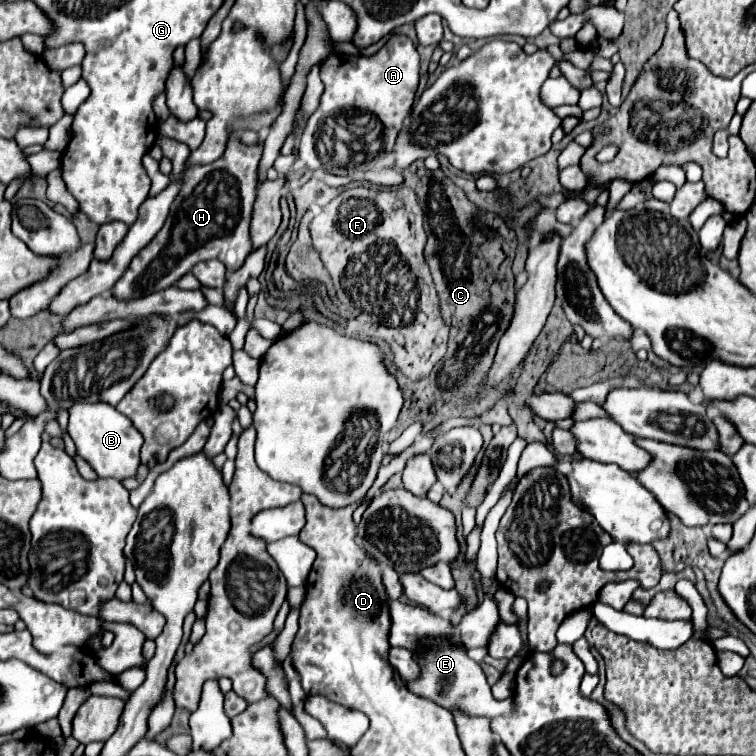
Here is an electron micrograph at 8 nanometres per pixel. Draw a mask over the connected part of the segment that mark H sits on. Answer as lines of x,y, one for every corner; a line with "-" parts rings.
158,134
156,146
162,154
172,160
172,176
184,174
184,190
176,196
170,216
164,228
156,234
156,240
132,260
128,272
114,284
112,296
118,300
136,300
152,292
160,292
174,286
184,274
192,272
198,262
220,258
228,272
240,268
252,250
248,224
252,218
252,204
256,200
256,170
260,162
262,142
256,146
246,146
240,140
230,140
224,156
212,164
188,168
184,172
184,158
188,158
188,144

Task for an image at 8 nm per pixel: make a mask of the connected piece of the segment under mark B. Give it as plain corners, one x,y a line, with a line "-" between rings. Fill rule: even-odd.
104,402
74,404
74,408
70,408
68,434
76,444
76,452
94,468
100,478
116,478
120,482
126,478
136,478
144,438
134,428
134,424
114,406

